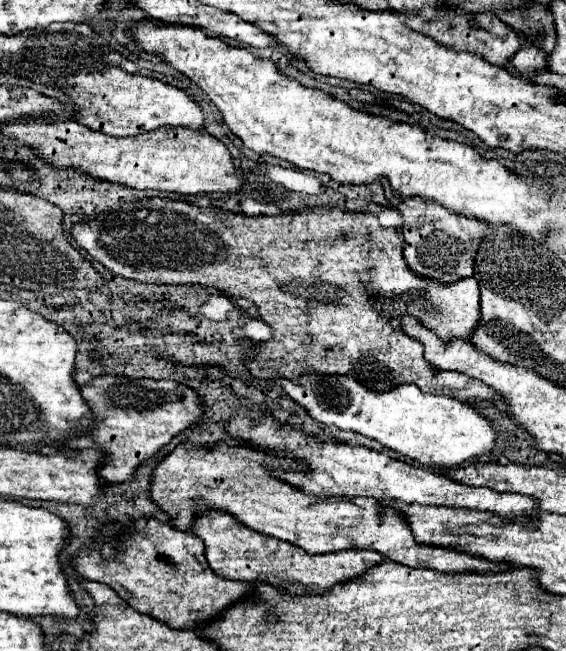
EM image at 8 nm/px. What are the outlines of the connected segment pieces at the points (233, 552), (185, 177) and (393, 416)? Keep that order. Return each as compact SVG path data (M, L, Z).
M204 512L204 516L200 516L192 532L204 540L206 560L218 576L230 578L230 580L252 582L252 584L256 582L270 584L286 594L292 594L292 592L324 594L332 586L356 580L364 572L384 562L384 558L372 550L308 554L290 542L268 538L260 532L252 532L250 528L244 528L240 522L234 520L234 516L228 516L226 512Z
M18 122L2 126L2 134L18 140L18 144L28 144L38 150L38 154L54 164L56 168L82 168L94 178L104 178L110 182L120 182L130 188L152 188L178 194L206 194L206 192L240 192L250 188L244 182L242 172L234 166L228 148L208 132L188 132L186 128L174 130L154 130L138 136L116 138L78 122Z
M302 376L300 382L278 380L286 394L304 406L312 418L322 424L334 424L340 430L352 430L380 444L410 456L426 466L458 468L462 462L480 458L496 446L498 430L472 404L452 396L434 396L414 384L404 384L388 392L372 392L352 376Z

